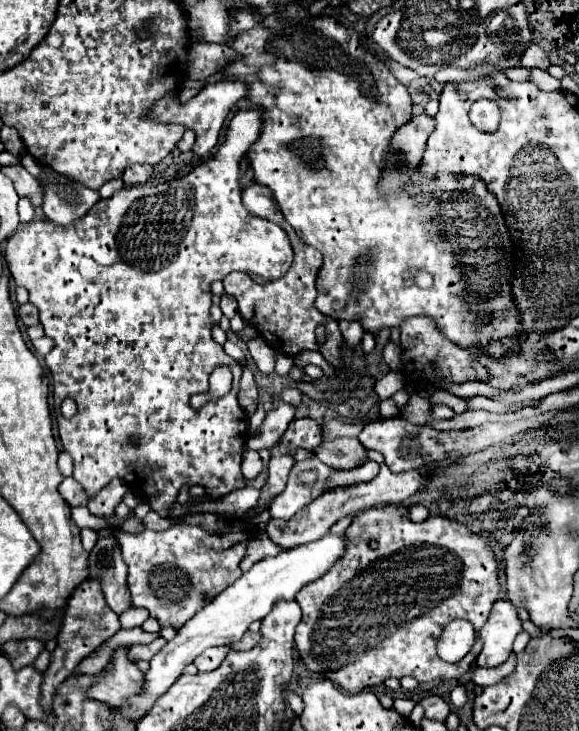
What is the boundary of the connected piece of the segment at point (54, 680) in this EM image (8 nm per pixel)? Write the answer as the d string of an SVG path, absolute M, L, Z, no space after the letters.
M85 580L85 582L81 582L75 588L75 592L71 594L69 602L67 602L63 626L61 626L61 632L59 632L59 638L57 638L59 644L57 644L53 656L51 656L49 668L45 670L45 680L43 680L43 686L41 686L41 696L43 696L45 708L51 706L51 698L55 694L55 690L59 688L59 684L65 678L69 678L75 672L77 664L85 656L89 656L97 646L101 646L105 640L109 640L117 630L119 630L119 618L105 604L105 598L103 598L103 592L99 588L99 582L97 580Z

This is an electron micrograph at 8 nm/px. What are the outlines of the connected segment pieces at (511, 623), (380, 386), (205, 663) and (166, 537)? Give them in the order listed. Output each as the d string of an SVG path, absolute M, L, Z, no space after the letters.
M497 600L487 624L479 630L483 650L477 656L477 664L481 668L501 666L511 656L511 644L519 632L521 620L517 616L517 608L509 600Z
M390 371L383 375L374 385L374 390L379 396L379 402L390 398L404 387L405 378L402 373Z
M213 646L213 648L207 648L205 652L201 652L201 656L197 656L197 660L193 660L193 664L201 672L215 670L215 668L221 666L221 662L225 660L225 656L227 656L229 650L231 650L229 646Z
M175 522L163 532L143 530L137 534L121 532L117 536L125 564L129 566L127 586L131 592L131 606L145 608L165 626L181 630L205 604L209 604L223 588L241 576L241 560L249 544L241 522L233 522L229 530L209 534L201 526Z

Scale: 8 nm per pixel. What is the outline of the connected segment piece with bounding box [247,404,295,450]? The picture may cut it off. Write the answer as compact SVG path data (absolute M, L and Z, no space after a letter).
M281 404L277 410L271 410L263 424L249 434L247 446L253 450L273 450L273 446L277 446L277 442L281 440L283 432L287 430L289 422L295 418L295 406L291 404Z

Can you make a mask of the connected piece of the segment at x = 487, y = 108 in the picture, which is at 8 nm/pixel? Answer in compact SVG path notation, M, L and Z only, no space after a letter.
M481 98L477 100L471 110L469 110L469 118L475 124L475 128L479 128L481 132L495 132L499 122L501 122L501 110L497 106L495 100L487 100Z

